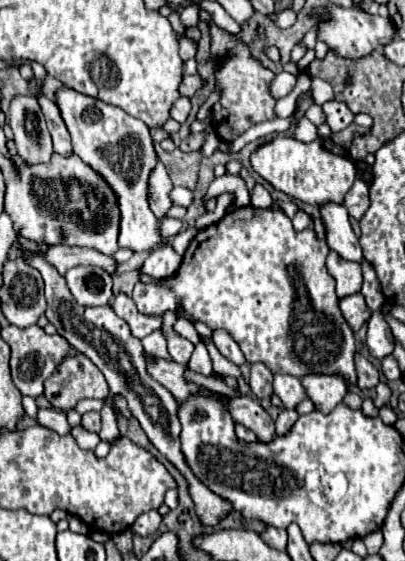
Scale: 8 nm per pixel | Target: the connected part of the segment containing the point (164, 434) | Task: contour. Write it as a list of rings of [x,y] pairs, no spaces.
[[[16,234],[16,244],[24,250],[26,264],[36,268],[44,278],[44,290],[46,290],[46,302],[48,302],[48,308],[46,308],[48,322],[56,326],[60,336],[64,336],[72,346],[76,346],[84,356],[88,356],[98,366],[98,370],[108,380],[110,392],[120,392],[120,394],[126,396],[128,408],[132,408],[132,414],[140,422],[140,426],[146,432],[148,440],[186,478],[188,494],[194,502],[194,512],[196,512],[198,522],[202,526],[216,526],[234,508],[228,500],[224,500],[222,496],[208,490],[196,478],[196,474],[190,470],[190,466],[188,466],[188,462],[182,454],[182,448],[180,448],[182,446],[180,444],[182,424],[180,424],[180,418],[178,418],[178,402],[174,400],[174,396],[162,384],[158,384],[148,374],[146,362],[144,362],[144,356],[142,356],[144,348],[142,348],[140,338],[132,336],[128,324],[124,320],[120,320],[120,316],[116,316],[116,312],[108,304],[106,306],[82,306],[82,304],[76,302],[76,298],[72,296],[72,292],[66,286],[66,278],[60,272],[56,272],[56,268],[44,258],[44,252],[48,250],[46,244],[28,240],[20,234]]]

